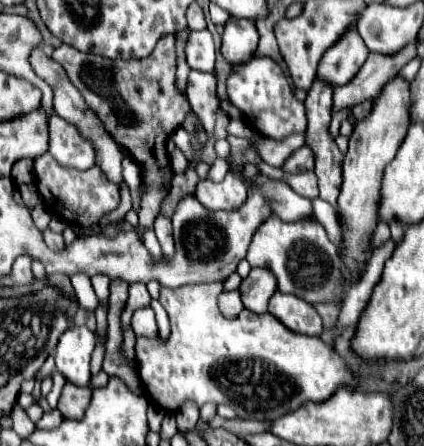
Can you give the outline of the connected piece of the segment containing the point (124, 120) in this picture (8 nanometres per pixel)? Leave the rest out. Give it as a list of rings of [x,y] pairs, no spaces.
[[[161,37],[153,53],[145,59],[111,61],[93,53],[77,51],[71,45],[61,45],[53,51],[53,61],[57,61],[65,69],[67,77],[79,89],[87,105],[103,121],[105,129],[117,143],[121,143],[129,151],[129,155],[141,167],[141,173],[147,179],[147,191],[141,199],[137,233],[143,241],[143,233],[147,229],[153,229],[159,205],[169,189],[167,181],[173,175],[165,143],[189,113],[187,99],[175,89],[175,37]]]

